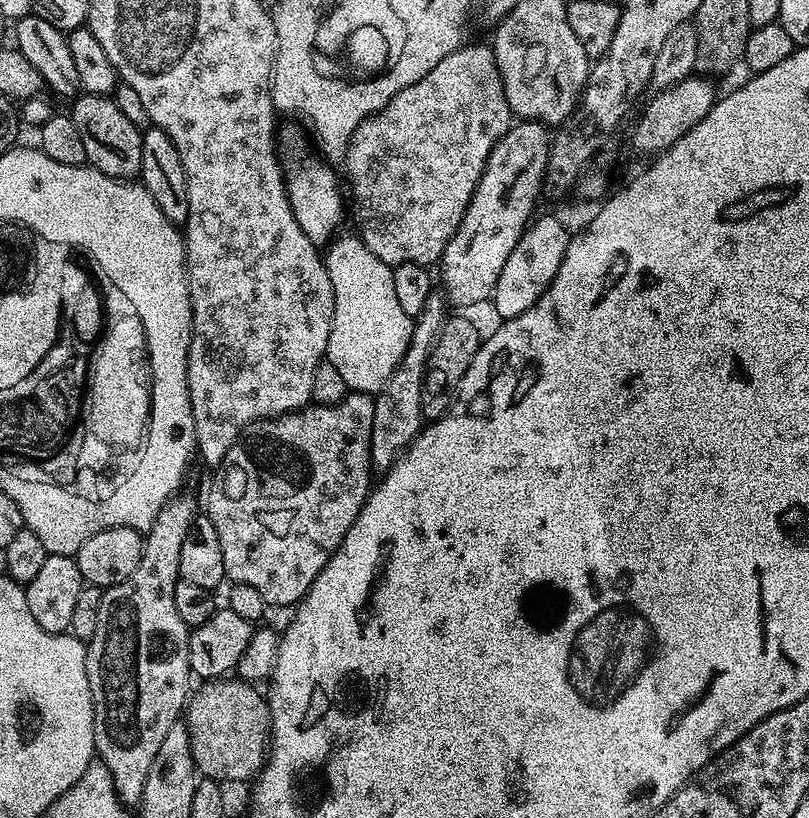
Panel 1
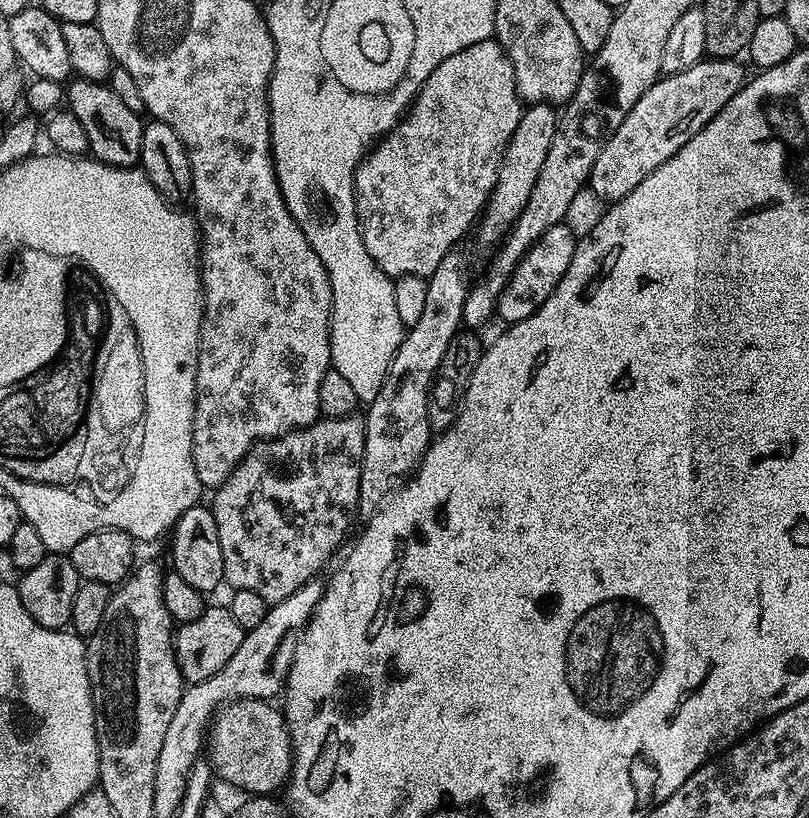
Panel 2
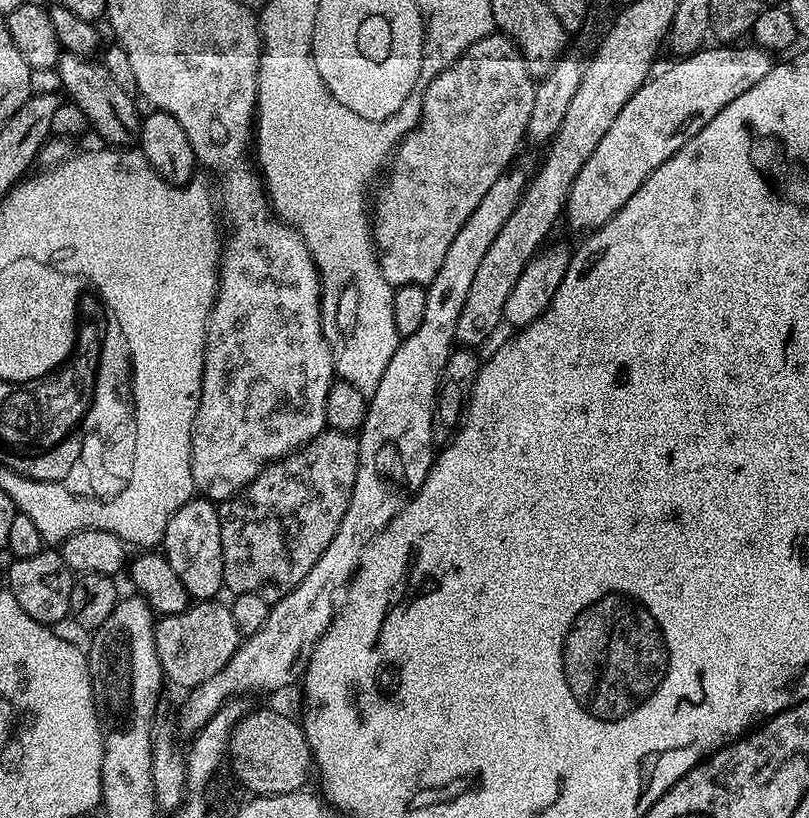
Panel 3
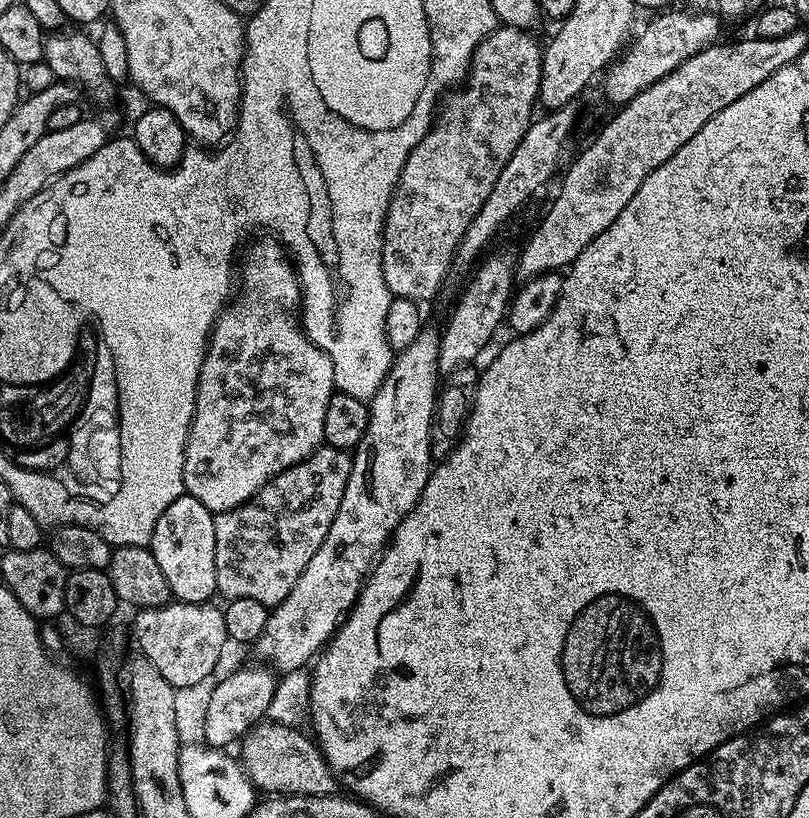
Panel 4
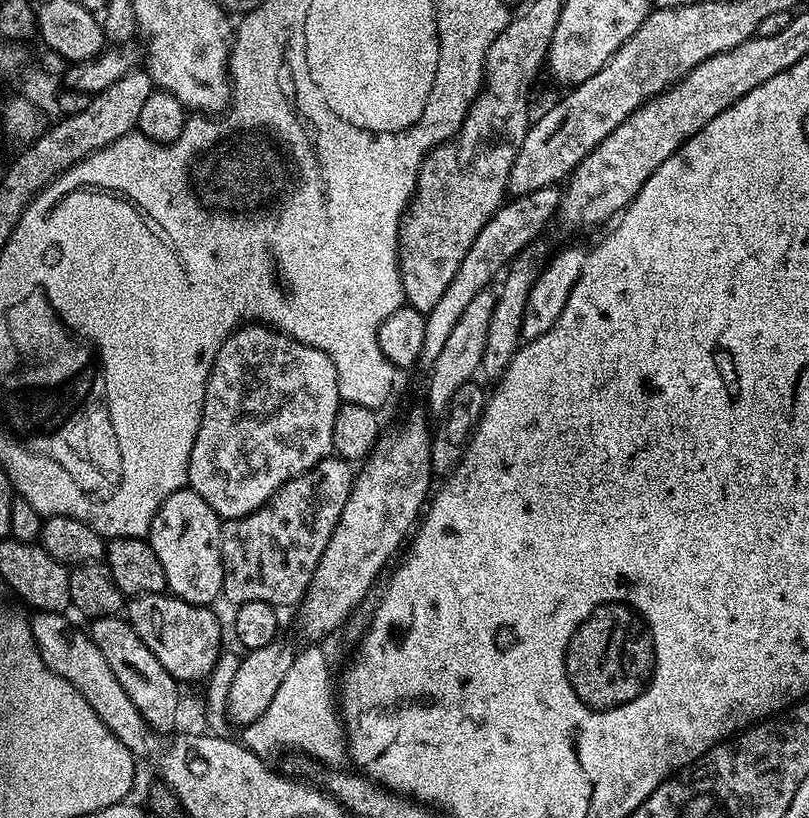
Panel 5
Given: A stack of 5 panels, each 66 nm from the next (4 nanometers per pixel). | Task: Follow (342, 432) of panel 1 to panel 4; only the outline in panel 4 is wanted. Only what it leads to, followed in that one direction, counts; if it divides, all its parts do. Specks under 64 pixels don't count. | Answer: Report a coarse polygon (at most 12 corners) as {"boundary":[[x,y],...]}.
{"boundary":[[321,446],[216,516],[217,593],[281,604],[342,506]]}

